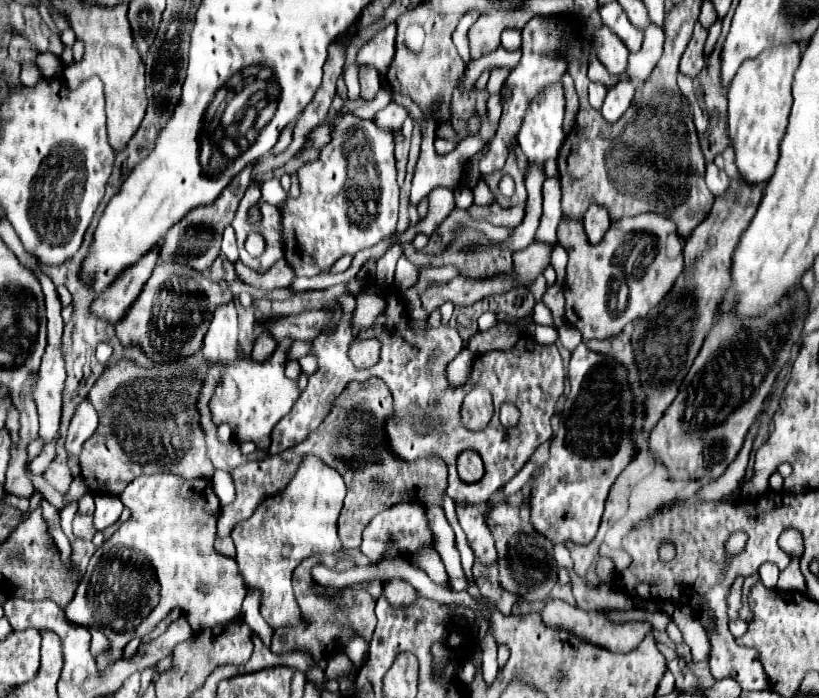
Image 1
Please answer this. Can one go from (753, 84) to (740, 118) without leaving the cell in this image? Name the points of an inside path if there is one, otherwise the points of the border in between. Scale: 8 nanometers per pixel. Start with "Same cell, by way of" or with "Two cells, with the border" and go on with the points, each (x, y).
Same cell, by way of (751, 105)

